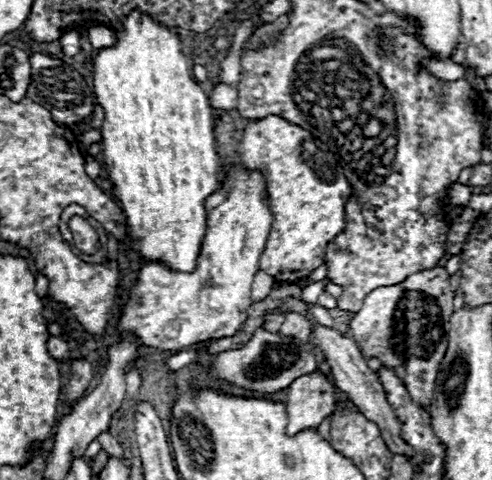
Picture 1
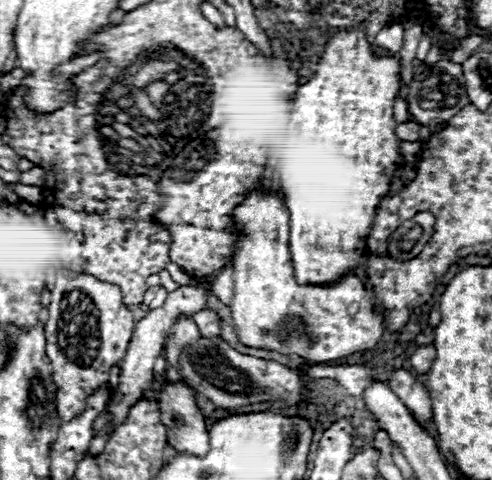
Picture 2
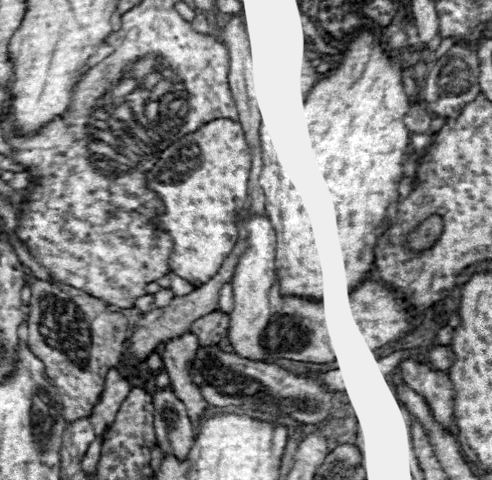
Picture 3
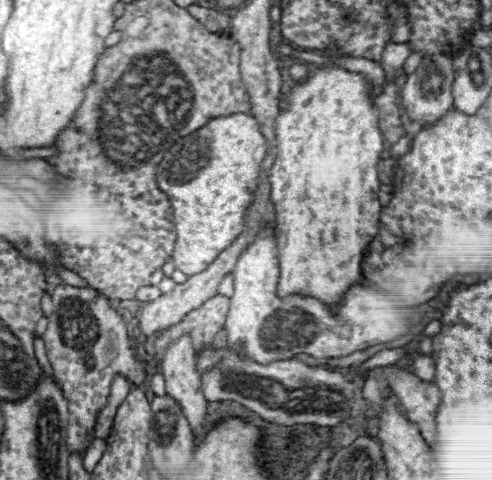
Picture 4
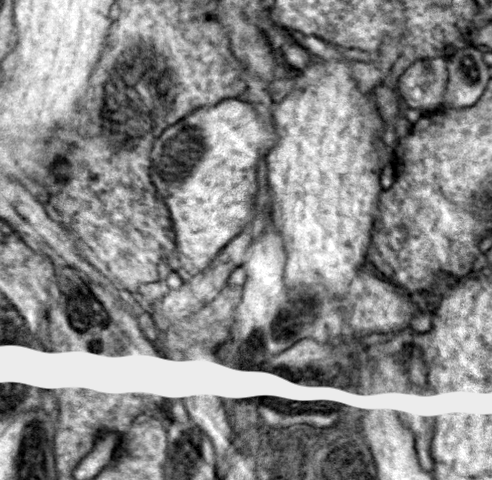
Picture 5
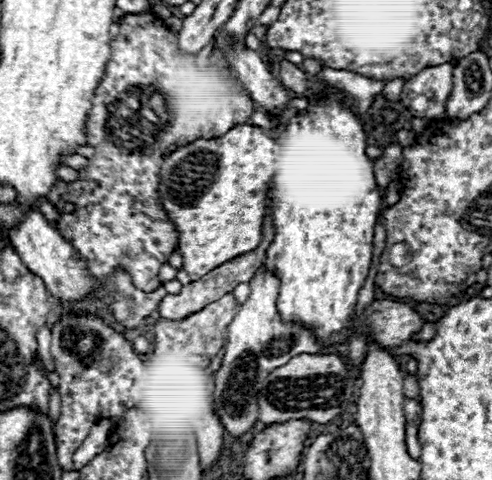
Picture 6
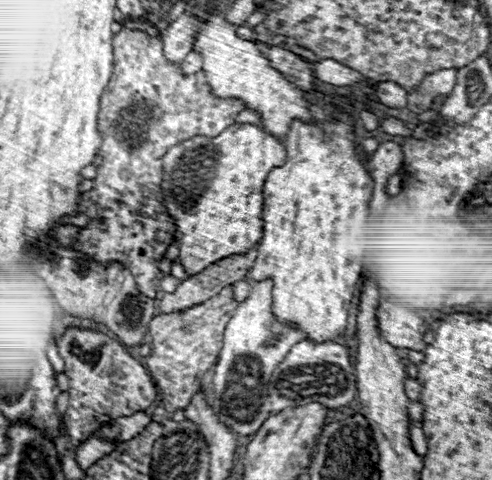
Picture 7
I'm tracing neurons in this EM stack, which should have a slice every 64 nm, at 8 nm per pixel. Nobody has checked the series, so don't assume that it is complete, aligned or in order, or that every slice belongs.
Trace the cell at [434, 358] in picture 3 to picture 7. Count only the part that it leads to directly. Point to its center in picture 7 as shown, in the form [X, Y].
[413, 386]

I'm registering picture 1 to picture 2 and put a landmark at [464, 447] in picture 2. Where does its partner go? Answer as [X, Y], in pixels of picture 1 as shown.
[29, 438]

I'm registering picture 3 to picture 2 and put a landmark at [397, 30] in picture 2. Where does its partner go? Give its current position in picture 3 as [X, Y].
[415, 17]

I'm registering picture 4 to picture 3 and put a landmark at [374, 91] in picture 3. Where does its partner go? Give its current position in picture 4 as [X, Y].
[346, 96]

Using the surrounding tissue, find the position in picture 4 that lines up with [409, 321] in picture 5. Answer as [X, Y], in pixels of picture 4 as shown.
[416, 328]

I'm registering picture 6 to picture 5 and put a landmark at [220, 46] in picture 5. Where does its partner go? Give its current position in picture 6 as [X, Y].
[227, 74]

